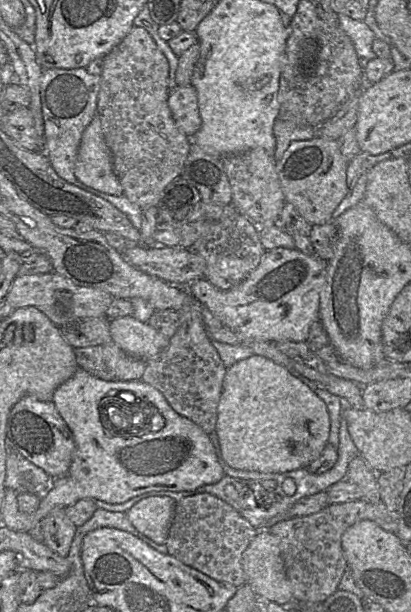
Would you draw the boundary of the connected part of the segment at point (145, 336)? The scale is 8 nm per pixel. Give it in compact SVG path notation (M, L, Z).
M133 316L111 319L110 333L112 341L120 349L145 361L158 356L170 341L148 322L143 323Z

